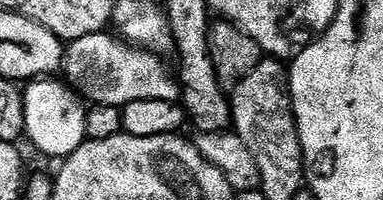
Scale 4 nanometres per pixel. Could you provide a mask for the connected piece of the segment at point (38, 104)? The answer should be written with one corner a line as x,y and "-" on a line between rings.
39,77
25,84
22,101
24,103
24,135
42,155
51,155
57,161
65,160
80,145
87,142
86,113
87,104
83,102
77,91
65,82
54,77

